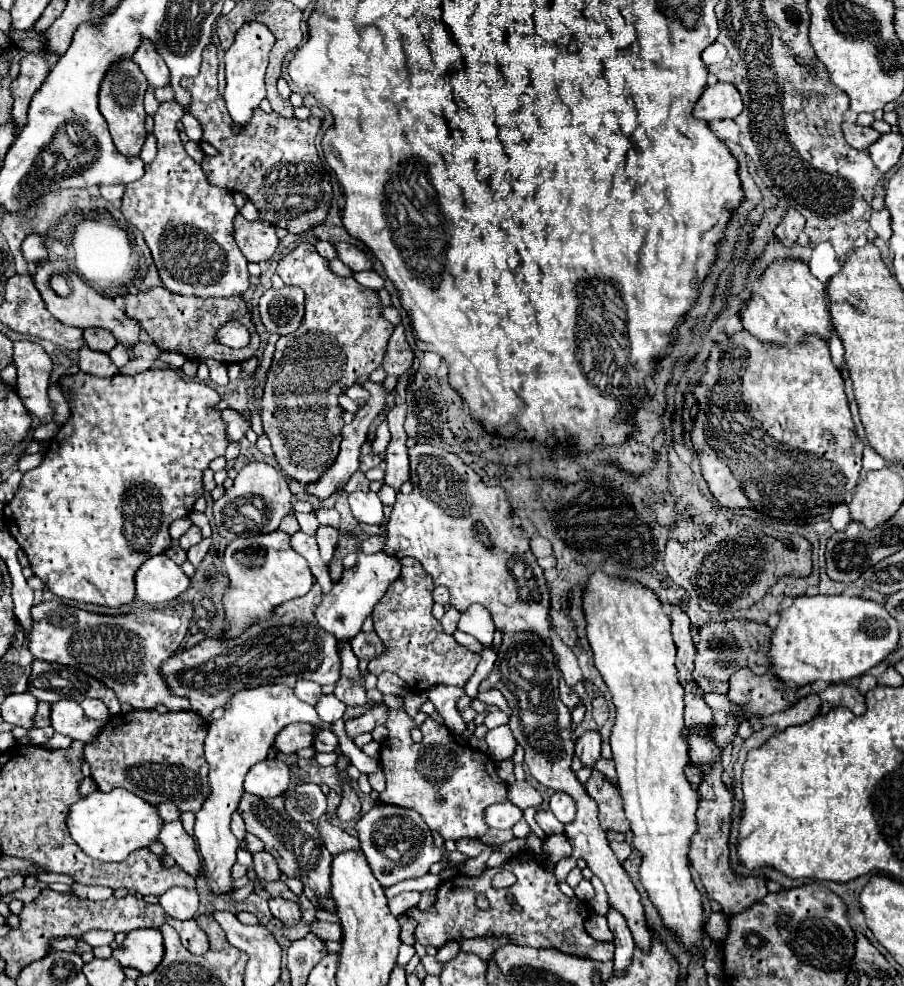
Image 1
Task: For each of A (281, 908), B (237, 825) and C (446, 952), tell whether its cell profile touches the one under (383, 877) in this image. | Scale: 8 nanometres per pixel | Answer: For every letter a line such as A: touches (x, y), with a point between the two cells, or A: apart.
A: apart
B: apart
C: apart

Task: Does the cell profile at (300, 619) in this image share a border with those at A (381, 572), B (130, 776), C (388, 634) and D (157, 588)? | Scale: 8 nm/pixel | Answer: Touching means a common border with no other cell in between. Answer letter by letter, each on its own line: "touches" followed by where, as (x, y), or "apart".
A: touches (320, 625)
B: touches (200, 715)
C: apart
D: apart

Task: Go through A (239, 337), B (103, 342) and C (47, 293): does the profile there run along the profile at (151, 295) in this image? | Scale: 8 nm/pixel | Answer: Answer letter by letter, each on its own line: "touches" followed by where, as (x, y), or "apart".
A: touches (228, 345)
B: apart
C: touches (134, 319)

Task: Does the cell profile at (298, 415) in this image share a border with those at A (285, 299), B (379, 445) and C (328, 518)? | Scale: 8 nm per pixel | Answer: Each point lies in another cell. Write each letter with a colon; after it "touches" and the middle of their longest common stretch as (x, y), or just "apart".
A: touches (304, 307)
B: apart
C: apart

